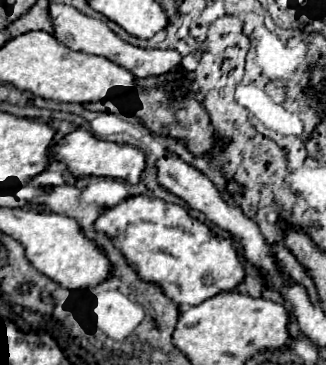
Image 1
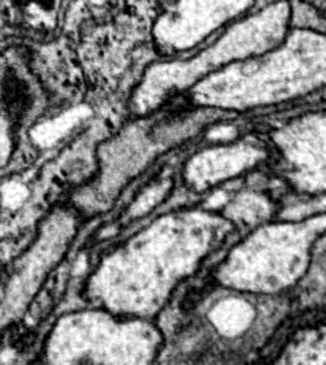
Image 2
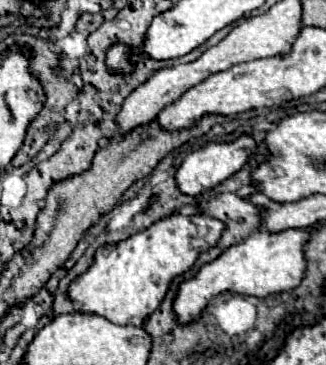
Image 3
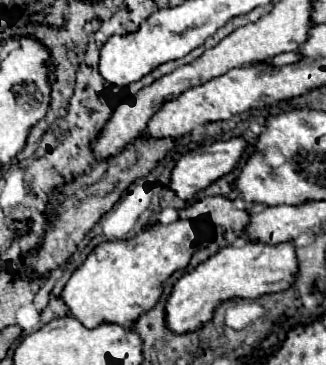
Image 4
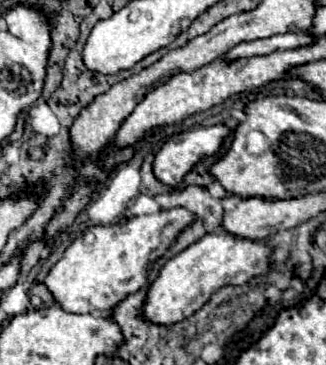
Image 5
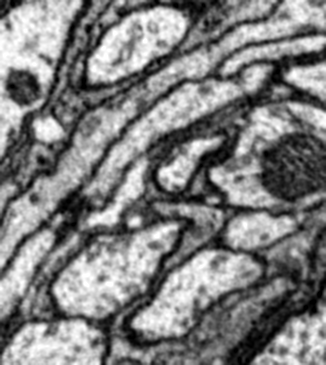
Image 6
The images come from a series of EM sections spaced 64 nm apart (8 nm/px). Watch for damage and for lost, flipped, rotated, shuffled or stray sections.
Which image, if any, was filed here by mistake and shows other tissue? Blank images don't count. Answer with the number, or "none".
none

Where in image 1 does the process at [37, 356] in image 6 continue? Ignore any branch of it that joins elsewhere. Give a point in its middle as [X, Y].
[219, 335]

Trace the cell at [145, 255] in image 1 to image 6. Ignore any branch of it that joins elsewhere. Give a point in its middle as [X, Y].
[116, 267]

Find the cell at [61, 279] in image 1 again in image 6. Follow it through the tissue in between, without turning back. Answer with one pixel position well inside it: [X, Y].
[184, 296]

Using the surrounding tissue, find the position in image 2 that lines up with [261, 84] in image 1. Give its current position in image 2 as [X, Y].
[71, 95]

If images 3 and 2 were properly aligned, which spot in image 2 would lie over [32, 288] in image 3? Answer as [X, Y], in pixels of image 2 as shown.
[32, 290]

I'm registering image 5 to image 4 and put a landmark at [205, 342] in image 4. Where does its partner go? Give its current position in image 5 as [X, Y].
[195, 326]

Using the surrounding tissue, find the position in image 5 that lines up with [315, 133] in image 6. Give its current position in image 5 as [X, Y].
[307, 129]

